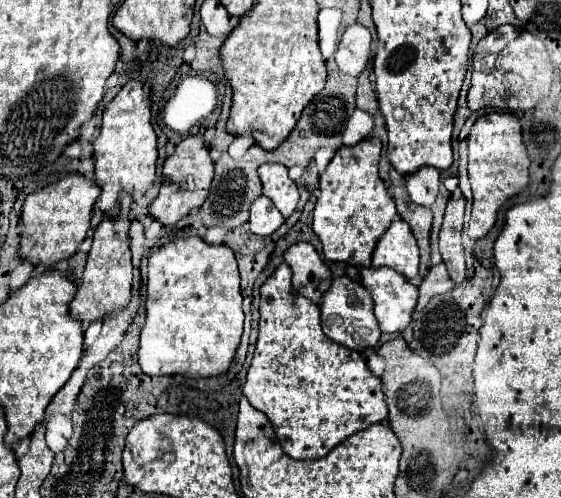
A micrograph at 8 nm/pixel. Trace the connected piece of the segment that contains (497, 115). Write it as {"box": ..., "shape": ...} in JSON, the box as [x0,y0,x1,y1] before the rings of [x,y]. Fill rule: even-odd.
{"box":[466,111,530,239],"shape":[[[492,111],[476,119],[468,135],[468,149],[468,175],[474,193],[474,207],[466,233],[470,239],[480,239],[494,227],[500,205],[526,189],[530,157],[522,143],[522,129],[518,117],[502,111]]]}

